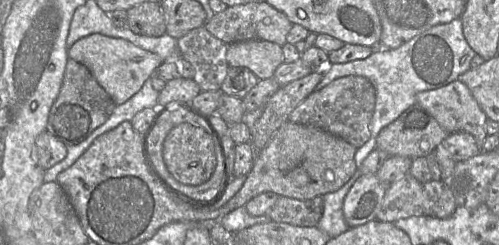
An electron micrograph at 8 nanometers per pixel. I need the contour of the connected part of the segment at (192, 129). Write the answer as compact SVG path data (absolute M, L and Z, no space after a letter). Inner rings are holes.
M182 123L175 126L164 142L163 157L167 170L178 182L195 186L208 181L216 165L216 152L211 135L199 126Z

